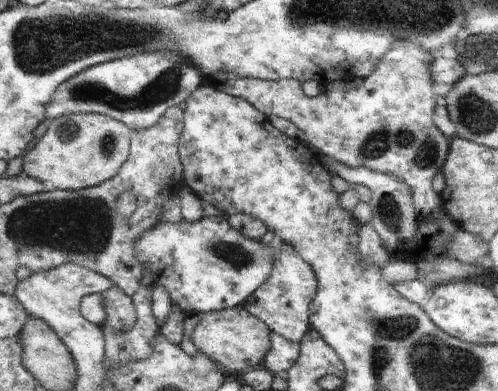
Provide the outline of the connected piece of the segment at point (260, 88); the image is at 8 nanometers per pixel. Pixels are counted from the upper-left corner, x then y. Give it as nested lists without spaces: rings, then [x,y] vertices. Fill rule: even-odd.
[[[398,40],[381,59],[376,70],[354,89],[345,81],[332,81],[325,84],[325,90],[316,97],[308,97],[302,91],[301,82],[296,79],[267,81],[254,77],[241,77],[234,73],[216,73],[204,80],[208,85],[216,86],[236,98],[247,100],[256,110],[270,115],[280,116],[294,123],[305,132],[305,142],[316,152],[326,155],[346,167],[364,167],[372,172],[392,175],[409,188],[413,207],[419,219],[441,216],[441,198],[432,189],[432,179],[442,170],[446,160],[449,144],[455,136],[455,124],[450,120],[444,94],[440,92],[438,104],[434,103],[433,80],[429,66],[433,58],[419,46],[408,40]]]

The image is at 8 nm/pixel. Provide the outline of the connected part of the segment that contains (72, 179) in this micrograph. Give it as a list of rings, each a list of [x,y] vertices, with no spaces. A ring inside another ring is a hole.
[[[74,113],[53,118],[46,133],[39,138],[34,148],[24,155],[22,173],[54,189],[75,191],[95,187],[119,174],[130,156],[133,132],[128,125],[96,113]]]

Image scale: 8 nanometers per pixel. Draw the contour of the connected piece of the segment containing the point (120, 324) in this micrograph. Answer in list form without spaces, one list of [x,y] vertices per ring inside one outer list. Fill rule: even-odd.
[[[116,286],[102,294],[105,298],[105,311],[107,314],[104,325],[110,325],[119,334],[134,327],[137,310],[133,303],[133,298]]]

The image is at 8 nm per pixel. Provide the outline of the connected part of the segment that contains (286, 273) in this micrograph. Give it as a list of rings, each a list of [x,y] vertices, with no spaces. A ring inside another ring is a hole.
[[[288,243],[274,244],[275,257],[270,276],[242,304],[251,315],[262,321],[271,332],[290,343],[299,343],[311,326],[310,303],[316,294],[317,280],[314,271],[298,256]]]

